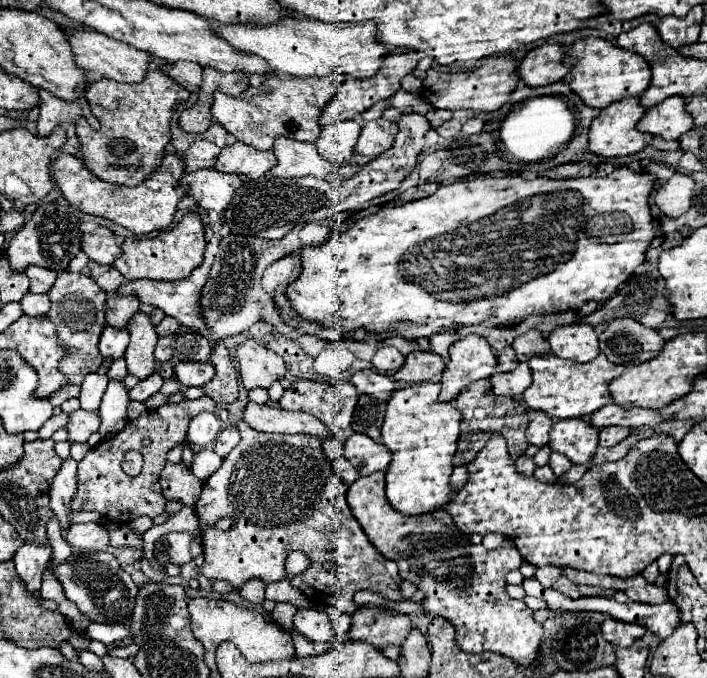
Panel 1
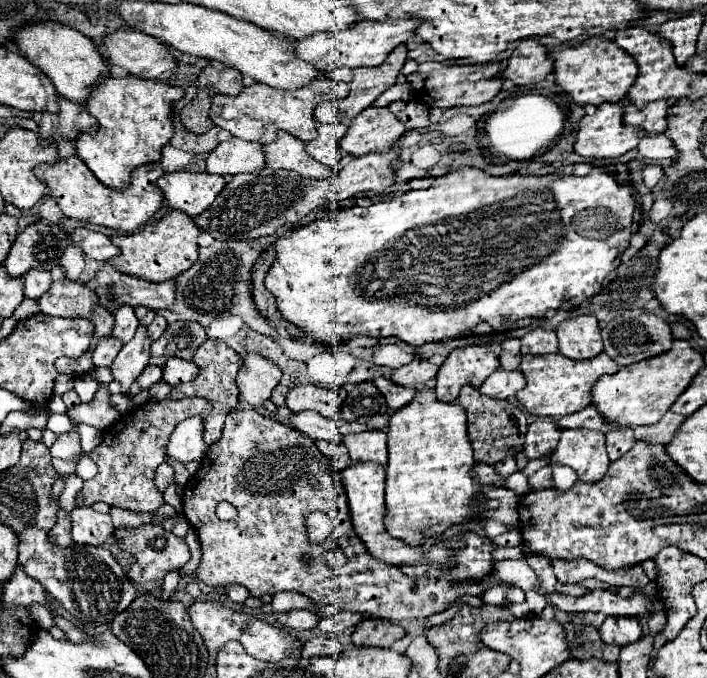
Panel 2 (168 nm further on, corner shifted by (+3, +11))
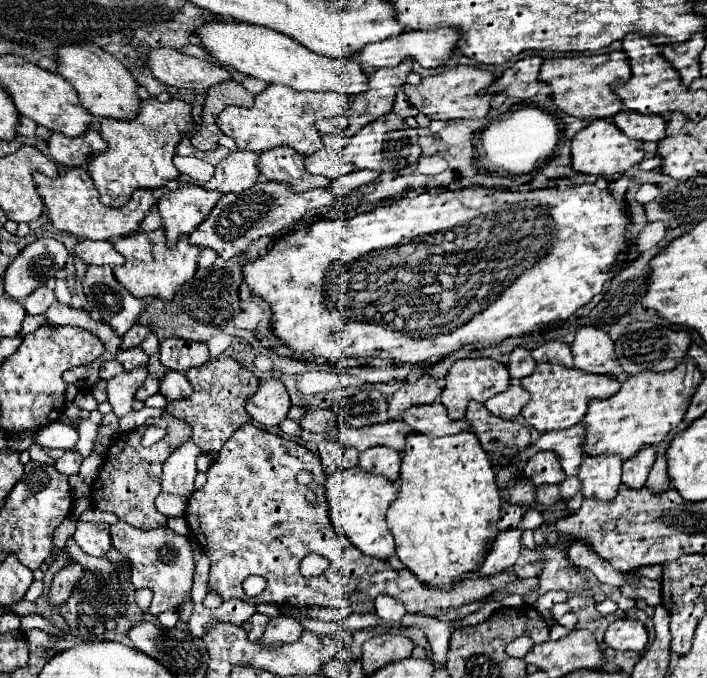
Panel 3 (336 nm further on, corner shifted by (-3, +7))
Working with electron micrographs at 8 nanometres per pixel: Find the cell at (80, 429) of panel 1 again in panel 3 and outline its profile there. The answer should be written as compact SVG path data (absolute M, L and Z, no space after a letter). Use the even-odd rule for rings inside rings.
M66 450L64 456L62 456L60 460L56 460L56 468L58 468L58 472L70 476L70 474L76 474L76 472L78 472L82 460L84 460L84 456L82 456L80 452L76 452L76 450Z

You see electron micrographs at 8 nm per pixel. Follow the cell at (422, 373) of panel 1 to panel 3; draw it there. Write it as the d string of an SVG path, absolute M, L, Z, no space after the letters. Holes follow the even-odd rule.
M422 374L416 382L404 382L392 396L392 400L388 402L388 414L392 420L400 420L402 412L414 404L430 404L440 396L442 388L438 386L438 382L428 376Z

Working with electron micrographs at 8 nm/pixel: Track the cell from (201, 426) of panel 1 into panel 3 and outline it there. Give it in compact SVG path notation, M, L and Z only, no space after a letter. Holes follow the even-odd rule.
M186 440L168 456L164 462L164 474L162 474L162 490L190 498L194 492L194 476L196 476L196 460L200 452L200 446L194 444L194 440Z

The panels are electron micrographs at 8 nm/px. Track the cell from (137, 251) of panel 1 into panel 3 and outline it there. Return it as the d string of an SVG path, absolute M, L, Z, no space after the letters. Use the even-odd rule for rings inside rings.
M162 228L154 232L136 232L132 236L118 238L114 242L114 248L126 258L122 266L114 268L114 276L136 298L154 296L160 300L170 300L180 290L180 286L196 274L198 268L200 250L188 242L188 236L180 236L176 246L170 248L166 244L166 232Z

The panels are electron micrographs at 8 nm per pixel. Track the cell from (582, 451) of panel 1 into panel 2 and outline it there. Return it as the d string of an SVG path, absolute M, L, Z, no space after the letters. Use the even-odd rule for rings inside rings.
M584 428L562 432L550 464L570 466L576 470L578 480L588 484L602 480L610 466L604 434Z

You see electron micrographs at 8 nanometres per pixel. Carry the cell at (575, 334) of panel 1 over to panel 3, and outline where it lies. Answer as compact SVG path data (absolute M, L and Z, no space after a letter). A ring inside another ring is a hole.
M582 326L576 332L570 350L574 356L574 366L578 370L590 374L610 374L610 376L622 374L622 366L614 354L612 338L596 326Z

